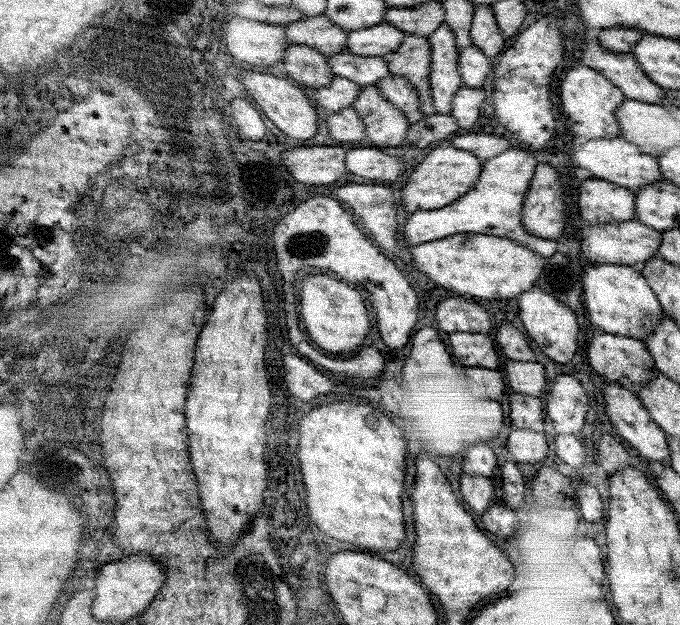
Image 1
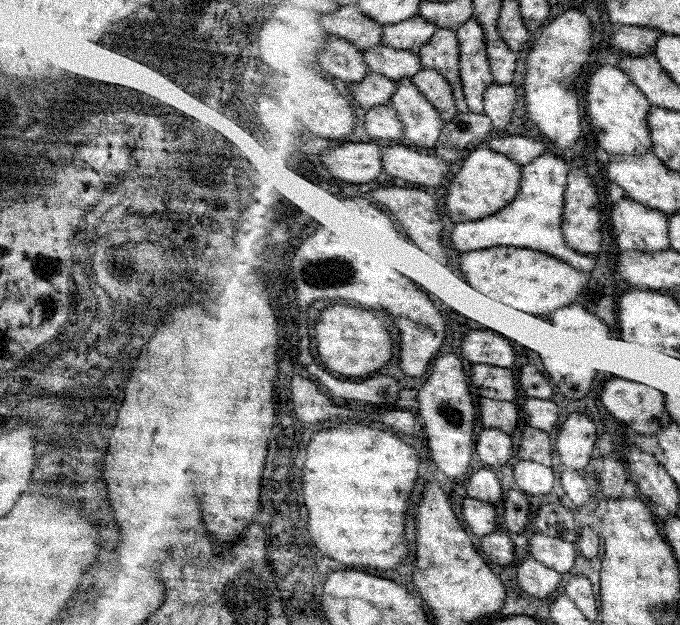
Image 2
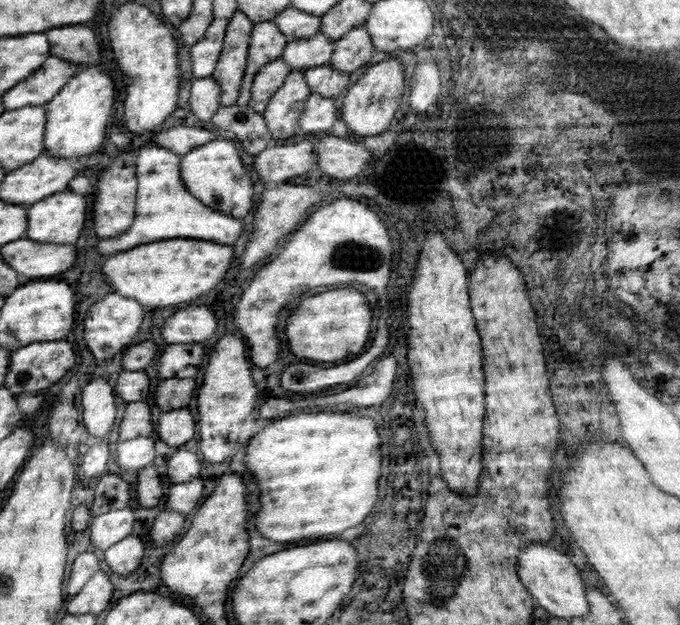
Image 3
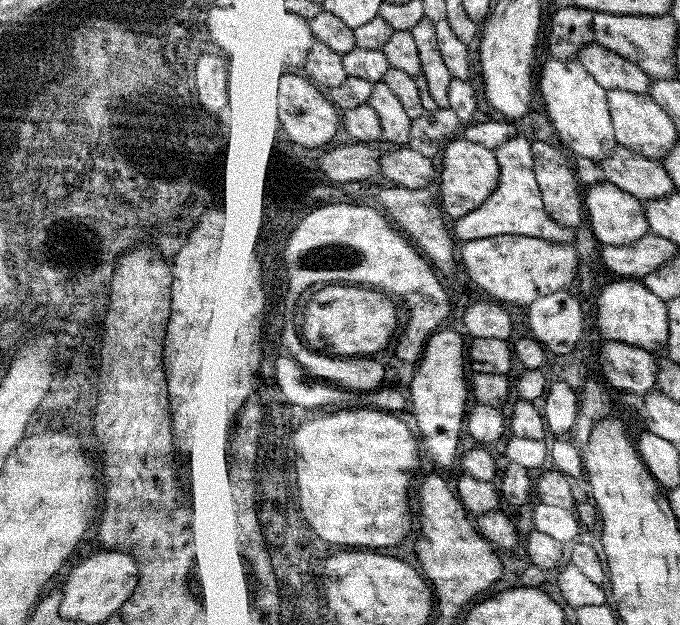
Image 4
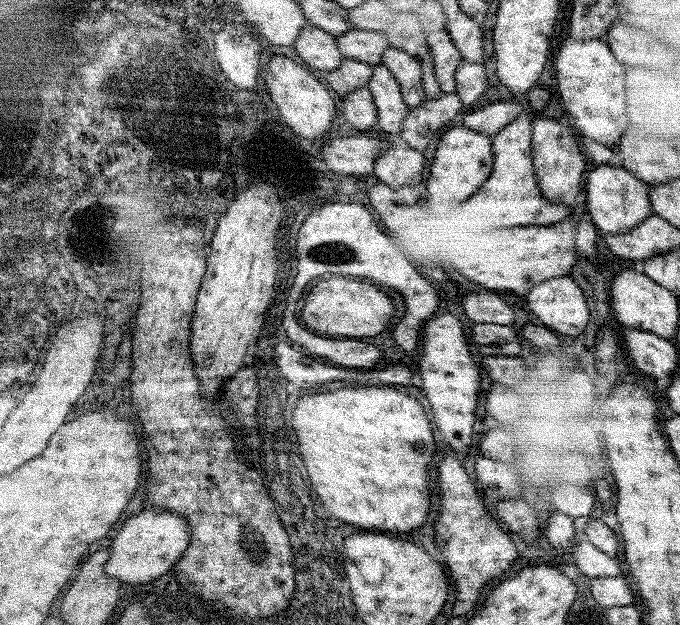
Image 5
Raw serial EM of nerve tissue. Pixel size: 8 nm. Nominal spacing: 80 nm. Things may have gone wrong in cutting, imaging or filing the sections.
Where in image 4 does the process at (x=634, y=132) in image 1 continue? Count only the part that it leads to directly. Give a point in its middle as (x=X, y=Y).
(x=639, y=123)

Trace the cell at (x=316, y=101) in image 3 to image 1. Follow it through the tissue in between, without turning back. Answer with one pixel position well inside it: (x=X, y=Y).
(x=344, y=125)

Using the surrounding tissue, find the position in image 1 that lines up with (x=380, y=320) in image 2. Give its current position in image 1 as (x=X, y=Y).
(x=364, y=293)

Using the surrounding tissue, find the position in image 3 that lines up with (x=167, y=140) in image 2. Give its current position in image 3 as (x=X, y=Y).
(x=523, y=118)

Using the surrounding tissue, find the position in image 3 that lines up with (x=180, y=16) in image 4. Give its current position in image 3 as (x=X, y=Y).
(x=450, y=12)

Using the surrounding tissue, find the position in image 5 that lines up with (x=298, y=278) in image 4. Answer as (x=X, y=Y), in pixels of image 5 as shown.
(x=299, y=269)

